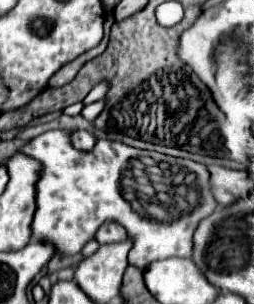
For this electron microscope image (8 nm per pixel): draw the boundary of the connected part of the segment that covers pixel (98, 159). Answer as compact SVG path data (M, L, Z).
M47 131L33 141L29 141L21 151L31 153L43 165L43 177L39 177L37 185L37 211L33 217L33 239L35 241L51 241L61 255L75 255L83 249L83 245L95 235L101 223L107 219L119 221L127 233L135 239L135 245L129 253L129 263L145 269L151 261L167 259L167 257L191 257L191 235L195 225L213 211L213 197L209 189L209 171L201 163L191 163L183 159L175 159L169 155L159 155L151 151L141 151L135 147L127 147L119 141L101 139L93 147L93 151L83 153L71 147L69 143L71 131Z

